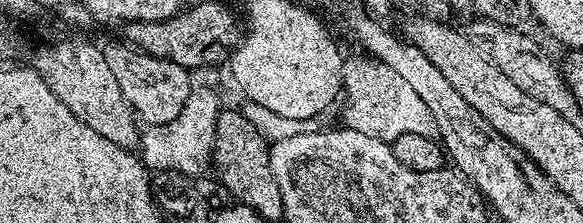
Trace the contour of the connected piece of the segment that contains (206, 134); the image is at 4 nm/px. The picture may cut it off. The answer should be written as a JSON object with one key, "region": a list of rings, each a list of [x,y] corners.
{"region":[[[202,85],[191,88],[180,115],[163,125],[146,125],[140,133],[140,160],[147,170],[180,171],[193,177],[205,174],[212,161],[214,150],[214,131],[218,122],[220,104],[218,97]]]}

